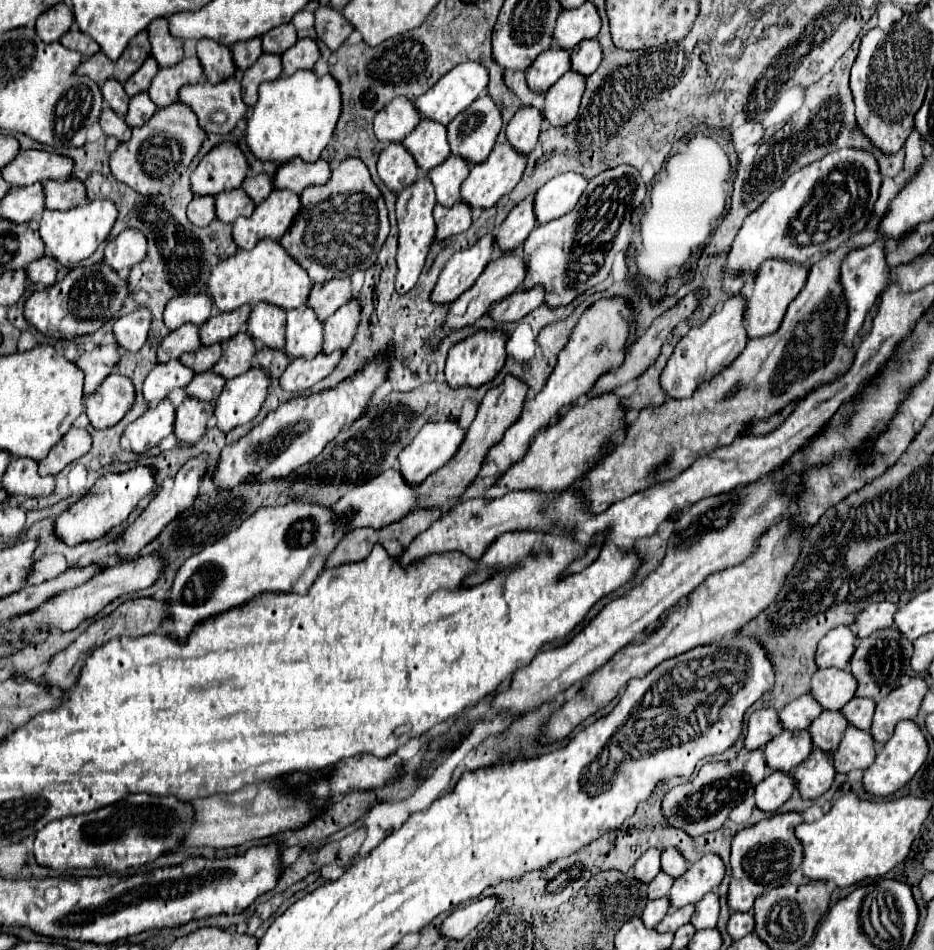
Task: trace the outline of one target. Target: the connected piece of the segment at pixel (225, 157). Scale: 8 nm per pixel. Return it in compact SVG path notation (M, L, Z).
M220 142L200 160L192 172L192 192L200 196L216 196L224 190L238 188L248 170L250 164L240 146L234 142Z

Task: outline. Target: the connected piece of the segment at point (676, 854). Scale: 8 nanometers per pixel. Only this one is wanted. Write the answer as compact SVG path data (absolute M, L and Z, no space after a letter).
M664 850L662 852L662 870L666 874L670 874L672 878L680 878L688 868L688 860L684 858L684 854L680 854L680 850Z

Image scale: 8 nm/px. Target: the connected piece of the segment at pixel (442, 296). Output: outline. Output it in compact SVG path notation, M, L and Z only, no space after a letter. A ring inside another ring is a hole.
M482 236L472 248L456 252L442 270L438 284L432 292L432 302L452 302L464 294L478 280L486 264L496 256L496 238Z

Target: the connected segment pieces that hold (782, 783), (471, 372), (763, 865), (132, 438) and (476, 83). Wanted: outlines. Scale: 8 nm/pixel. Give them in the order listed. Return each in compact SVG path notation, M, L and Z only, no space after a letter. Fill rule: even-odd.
M772 770L758 786L756 786L756 806L760 810L778 810L796 790L796 782L792 774L780 774L780 770Z
M478 330L476 334L468 336L464 342L458 342L450 348L448 360L446 360L446 382L456 386L472 386L478 388L486 382L490 382L506 360L506 334L502 330Z
M784 812L774 814L770 818L760 820L758 824L740 830L732 840L732 882L728 890L728 906L734 912L750 912L754 900L780 886L780 882L788 880L788 874L794 872L804 860L804 850L794 834L794 828L802 822L800 812Z
M168 398L164 402L158 402L154 408L146 410L144 416L140 416L124 430L130 450L146 452L152 446L158 446L160 440L174 430L174 414L176 408Z
M462 62L460 66L454 66L448 74L444 74L444 78L440 78L440 82L432 86L432 90L416 98L414 104L422 116L426 114L436 122L450 124L456 114L466 110L486 90L486 86L488 86L488 70L480 62Z

